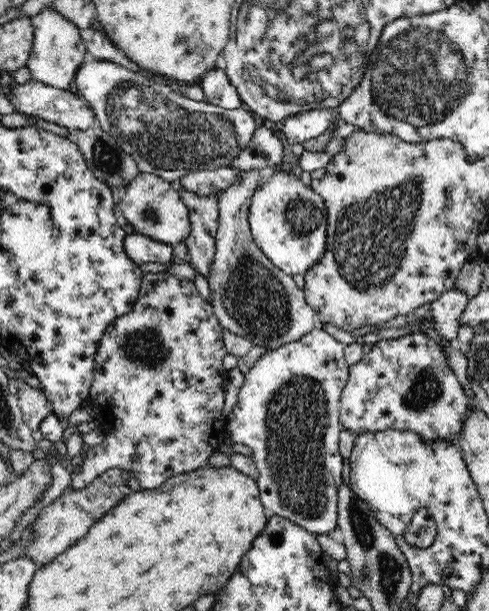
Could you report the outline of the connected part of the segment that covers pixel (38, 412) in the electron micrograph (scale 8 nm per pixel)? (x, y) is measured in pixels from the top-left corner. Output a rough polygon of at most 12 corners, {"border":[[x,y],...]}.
{"border":[[19,381],[16,395],[25,423],[38,430],[52,412],[44,393]]}

